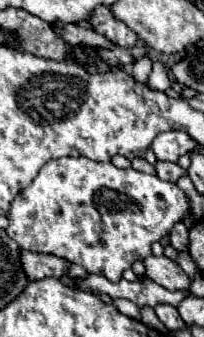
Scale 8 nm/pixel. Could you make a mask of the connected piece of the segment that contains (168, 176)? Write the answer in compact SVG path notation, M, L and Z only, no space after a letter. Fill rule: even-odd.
M161 160L155 164L155 170L157 170L157 176L161 180L169 180L169 182L177 182L179 176L187 174L179 164L175 164L175 162L161 162Z

